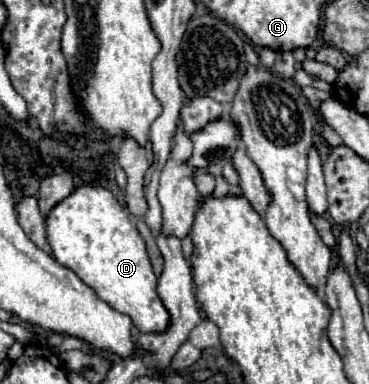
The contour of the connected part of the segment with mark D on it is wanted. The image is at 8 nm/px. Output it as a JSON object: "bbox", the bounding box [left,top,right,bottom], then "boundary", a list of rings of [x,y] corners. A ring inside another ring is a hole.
{"bbox":[46,186,170,332],"boundary":[[[80,186],[46,216],[46,238],[54,258],[74,270],[100,300],[128,314],[140,332],[166,330],[170,316],[156,294],[156,276],[142,236],[126,208],[102,186]]]}

